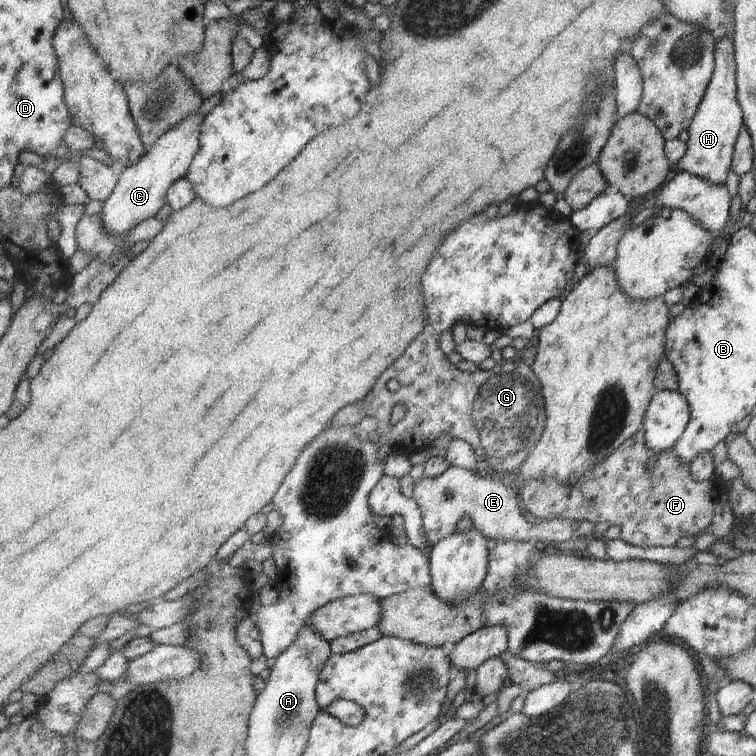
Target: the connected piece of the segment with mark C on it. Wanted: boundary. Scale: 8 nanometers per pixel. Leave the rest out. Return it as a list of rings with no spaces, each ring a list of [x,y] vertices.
[[[195,112],[187,116],[173,130],[159,138],[145,158],[141,158],[137,164],[129,165],[120,172],[118,186],[100,211],[103,226],[109,230],[109,234],[123,236],[139,223],[155,218],[157,212],[165,206],[171,186],[186,177],[193,158],[197,156],[197,150],[201,148],[201,124],[205,118],[203,112]]]

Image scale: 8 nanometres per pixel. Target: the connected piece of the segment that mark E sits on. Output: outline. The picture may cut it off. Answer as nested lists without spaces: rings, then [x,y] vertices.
[[[451,466],[443,476],[429,478],[423,475],[414,480],[414,494],[412,497],[422,512],[427,541],[435,546],[455,534],[459,522],[468,516],[474,526],[487,538],[497,541],[540,541],[549,544],[561,544],[575,539],[575,530],[580,521],[567,518],[545,520],[539,524],[529,524],[522,518],[523,509],[517,488],[510,480],[493,479],[488,473],[468,470]]]

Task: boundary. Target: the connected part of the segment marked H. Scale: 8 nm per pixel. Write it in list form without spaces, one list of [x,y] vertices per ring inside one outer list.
[[[728,38],[719,39],[715,42],[714,47],[714,65],[709,82],[687,128],[688,139],[685,152],[683,156],[678,158],[674,165],[675,170],[670,173],[670,176],[673,176],[676,171],[682,171],[702,177],[714,184],[724,184],[728,170],[730,170],[732,148],[743,117],[736,99],[734,81],[736,66],[732,40]]]

